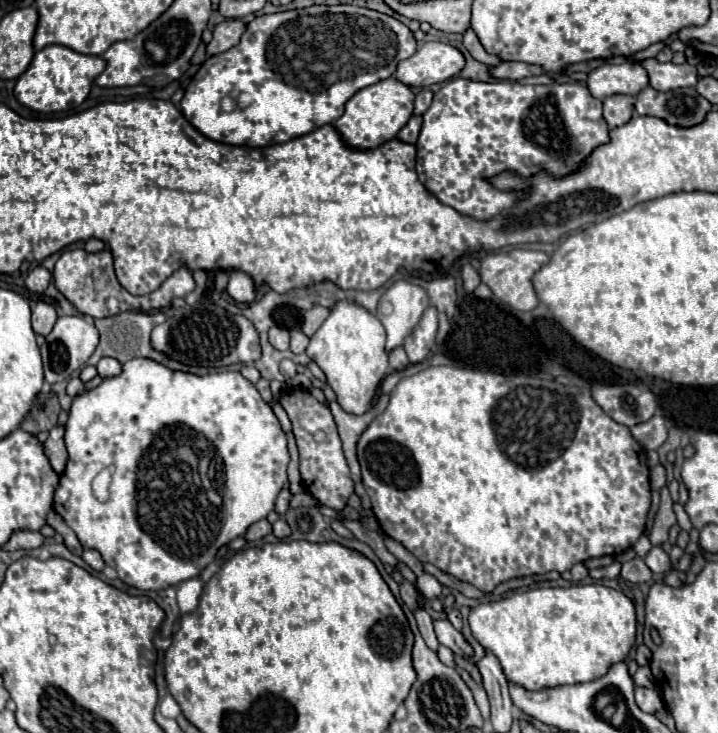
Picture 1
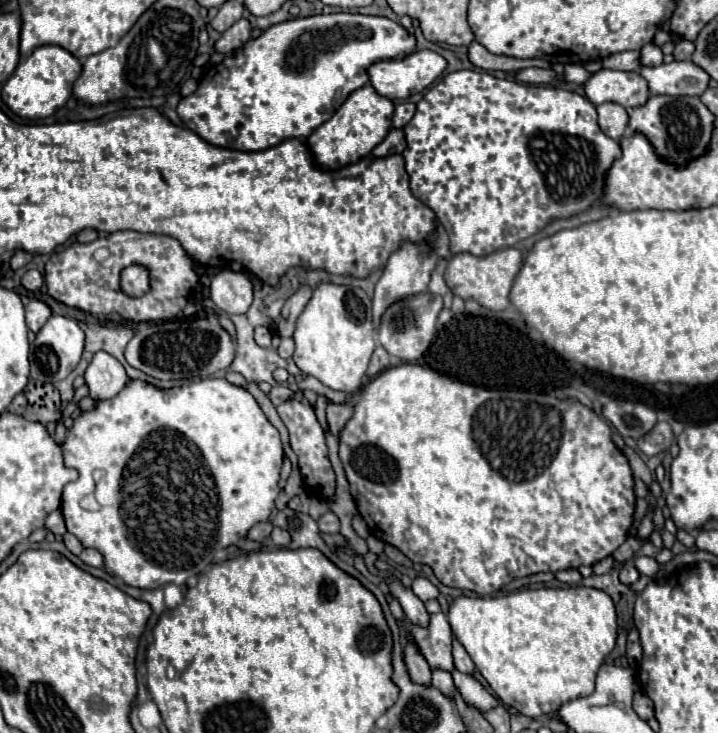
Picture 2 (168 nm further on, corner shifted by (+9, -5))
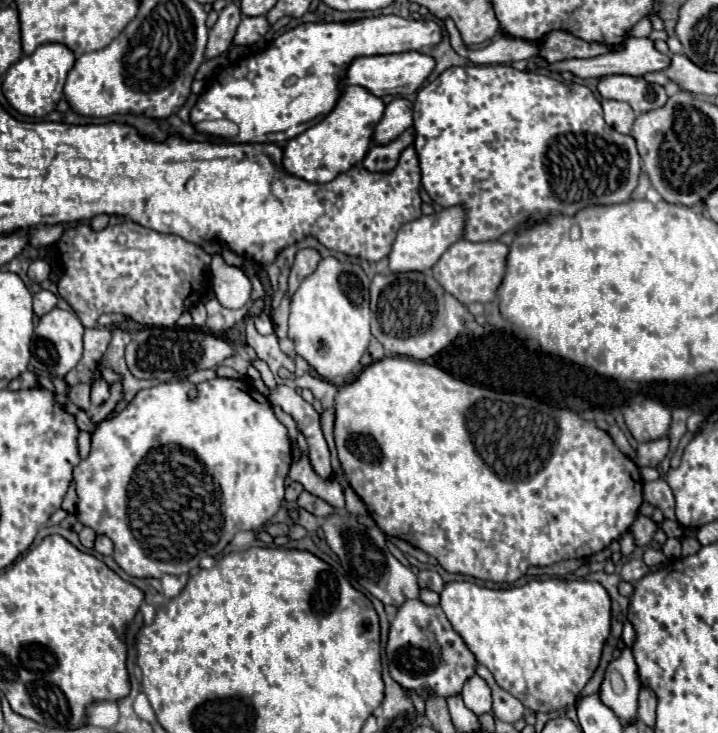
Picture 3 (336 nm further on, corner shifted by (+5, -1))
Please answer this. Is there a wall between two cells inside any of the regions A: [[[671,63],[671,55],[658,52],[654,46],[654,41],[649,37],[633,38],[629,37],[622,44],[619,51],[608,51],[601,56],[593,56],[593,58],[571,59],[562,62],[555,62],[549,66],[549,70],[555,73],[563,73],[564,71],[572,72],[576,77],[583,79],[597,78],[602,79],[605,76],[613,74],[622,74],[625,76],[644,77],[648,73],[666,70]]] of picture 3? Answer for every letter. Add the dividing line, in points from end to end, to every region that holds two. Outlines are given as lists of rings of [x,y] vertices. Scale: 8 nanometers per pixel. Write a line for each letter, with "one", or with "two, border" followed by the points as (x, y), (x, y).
A: one

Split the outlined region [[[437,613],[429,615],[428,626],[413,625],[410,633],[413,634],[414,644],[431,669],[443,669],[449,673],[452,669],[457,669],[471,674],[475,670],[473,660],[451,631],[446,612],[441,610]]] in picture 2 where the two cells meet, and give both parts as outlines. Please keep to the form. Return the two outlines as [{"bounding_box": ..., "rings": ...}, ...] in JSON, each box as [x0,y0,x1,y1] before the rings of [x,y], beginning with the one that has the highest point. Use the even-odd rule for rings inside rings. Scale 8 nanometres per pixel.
[{"bounding_box":[410,610,455,673],"rings":[[[444,610],[438,614],[429,615],[428,626],[413,625],[410,631],[413,634],[414,644],[424,655],[431,669],[443,669],[451,673],[455,669],[452,659],[451,631],[447,615]]]},{"bounding_box":[451,633,475,674],"rings":[[[453,633],[451,636],[451,647],[455,669],[465,674],[471,674],[475,670],[474,662],[470,659],[470,655],[466,652],[464,646],[460,644],[456,634]]]}]

